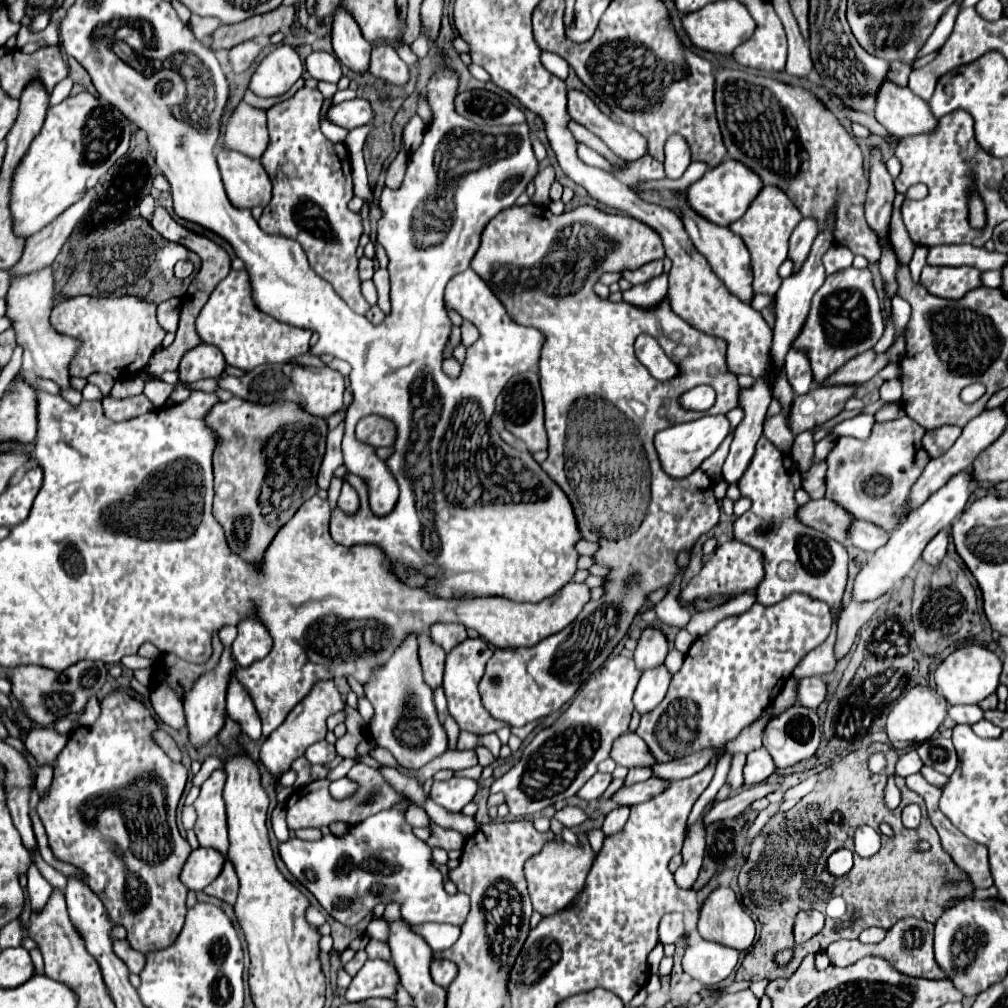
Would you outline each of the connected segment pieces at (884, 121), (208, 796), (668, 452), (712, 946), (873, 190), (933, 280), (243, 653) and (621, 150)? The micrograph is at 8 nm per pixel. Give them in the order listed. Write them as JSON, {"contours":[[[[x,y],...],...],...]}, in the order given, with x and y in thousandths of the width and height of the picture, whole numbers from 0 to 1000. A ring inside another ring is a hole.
{"contours":[[[[877,81],[873,95],[869,95],[869,119],[887,135],[901,137],[911,133],[925,133],[931,127],[931,117],[925,113],[919,99],[895,87]]],[[[214,764],[200,778],[198,790],[192,796],[196,815],[192,825],[198,839],[208,839],[218,845],[226,845],[226,819],[224,819],[224,802],[220,792],[220,782],[224,776],[224,766]]],[[[712,411],[712,413],[696,413],[692,417],[671,421],[671,423],[665,423],[661,427],[655,427],[649,433],[649,442],[651,442],[651,448],[655,452],[657,466],[665,474],[681,474],[681,472],[685,472],[702,452],[706,452],[710,448],[710,444],[716,440],[716,437],[722,433],[722,429],[724,429],[724,419],[716,411]]],[[[694,933],[681,940],[677,960],[698,978],[708,978],[724,968],[724,964],[732,956],[732,948],[734,946],[728,940]]],[[[865,149],[863,161],[863,187],[859,192],[859,220],[869,230],[871,242],[879,242],[883,230],[883,214],[885,214],[885,200],[889,196],[887,179],[881,173],[879,165],[875,163],[873,151]]],[[[919,262],[913,274],[913,282],[931,296],[952,298],[962,288],[974,284],[974,270],[964,264],[923,264]]],[[[242,615],[236,619],[236,633],[230,639],[230,651],[238,661],[248,661],[260,655],[270,645],[270,633],[256,615]]],[[[575,89],[563,91],[563,113],[573,123],[591,133],[609,153],[619,159],[633,159],[643,153],[643,139],[631,129],[605,119],[593,105]]]]}

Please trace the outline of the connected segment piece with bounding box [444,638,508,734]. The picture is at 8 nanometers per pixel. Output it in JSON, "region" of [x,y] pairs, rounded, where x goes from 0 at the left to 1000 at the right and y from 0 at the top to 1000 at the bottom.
{"region":[[[462,633],[452,643],[448,643],[448,647],[444,647],[444,651],[442,651],[440,687],[444,692],[444,704],[458,724],[464,724],[470,728],[484,728],[484,726],[492,726],[498,720],[504,720],[504,718],[496,718],[494,714],[488,714],[488,710],[484,710],[484,706],[480,706],[480,700],[476,696],[474,677],[480,669],[480,663],[482,663],[482,657],[486,655],[486,651],[488,651],[488,645],[486,645],[484,637],[480,637],[476,633],[472,633],[472,635]]]}

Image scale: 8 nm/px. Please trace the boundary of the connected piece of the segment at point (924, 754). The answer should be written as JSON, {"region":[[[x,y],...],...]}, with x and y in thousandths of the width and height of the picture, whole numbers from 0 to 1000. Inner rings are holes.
{"region":[[[931,728],[925,730],[923,734],[919,734],[917,738],[913,738],[909,742],[909,746],[919,760],[923,760],[923,762],[927,762],[927,764],[931,764],[933,768],[938,768],[938,770],[942,770],[946,766],[948,758],[950,758],[944,734],[935,732]]]}

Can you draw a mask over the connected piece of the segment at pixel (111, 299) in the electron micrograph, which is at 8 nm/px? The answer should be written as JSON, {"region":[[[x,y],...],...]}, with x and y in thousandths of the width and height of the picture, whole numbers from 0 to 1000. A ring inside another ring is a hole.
{"region":[[[77,294],[65,298],[52,308],[52,323],[60,331],[81,337],[79,349],[69,365],[71,373],[77,375],[87,375],[93,369],[105,369],[119,375],[135,357],[135,371],[139,371],[165,331],[155,319],[155,302],[143,302],[143,298],[135,298],[133,294]]]}

